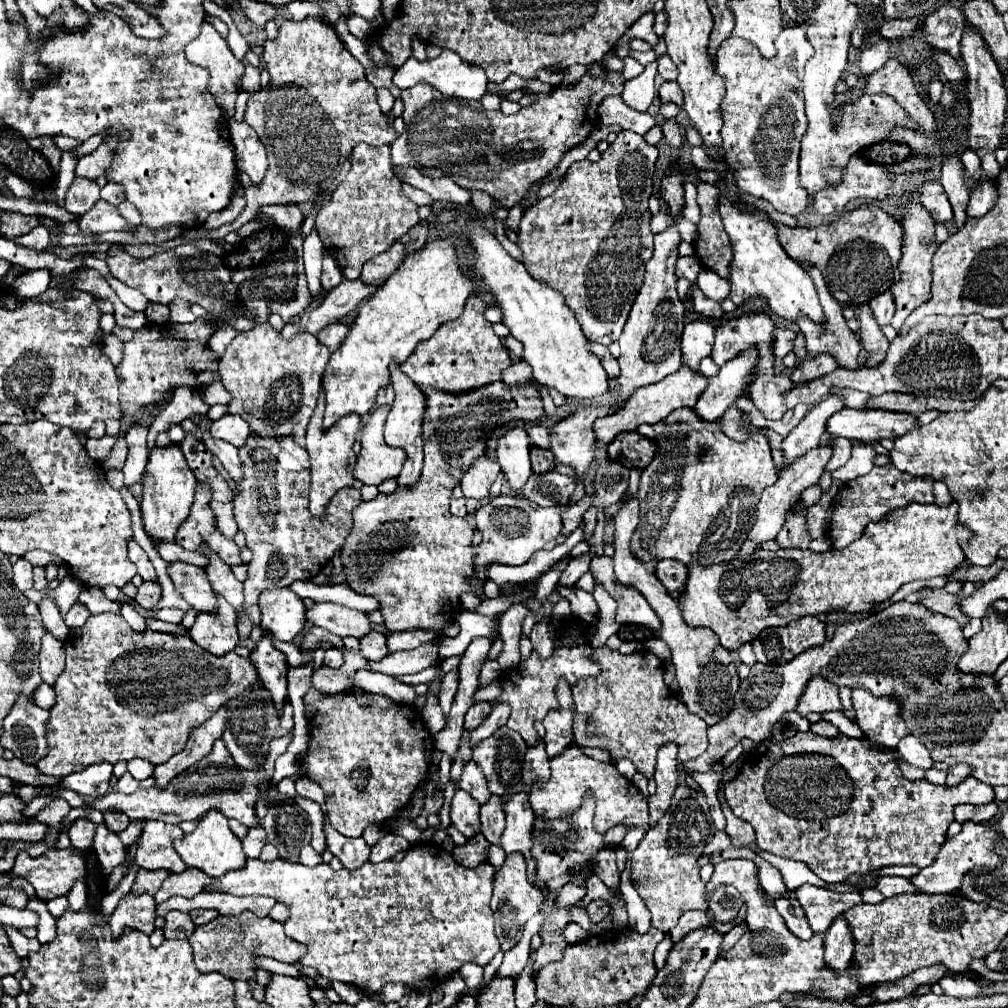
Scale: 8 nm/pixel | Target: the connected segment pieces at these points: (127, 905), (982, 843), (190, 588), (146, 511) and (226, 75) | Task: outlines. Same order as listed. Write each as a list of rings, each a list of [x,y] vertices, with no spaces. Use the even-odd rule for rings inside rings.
[[[129,891],[117,905],[117,909],[113,911],[111,915],[111,931],[113,935],[119,935],[125,927],[133,927],[133,929],[139,929],[147,935],[153,933],[155,925],[155,901],[149,893],[141,893],[141,895],[135,895],[133,891]]]
[[[965,821],[963,823],[963,831],[951,839],[947,839],[935,861],[921,869],[915,877],[911,877],[911,881],[917,885],[917,889],[921,893],[953,893],[961,887],[963,879],[967,873],[971,873],[973,869],[989,869],[993,871],[995,867],[1001,867],[1001,863],[1005,861],[1001,855],[995,853],[995,845],[999,843],[999,831],[993,829],[989,823],[975,823],[975,821]]]
[[[169,563],[167,573],[175,585],[175,589],[183,595],[183,599],[197,611],[213,609],[213,589],[201,567],[189,563]]]
[[[171,443],[167,447],[155,447],[149,453],[149,461],[143,473],[143,485],[145,489],[143,489],[141,513],[143,513],[143,525],[145,525],[147,535],[153,539],[173,541],[173,535],[179,523],[189,515],[195,487],[197,487],[197,479],[193,471],[189,469],[187,459],[177,443]]]
[[[203,21],[199,37],[185,47],[185,57],[189,63],[209,69],[209,91],[213,91],[219,101],[235,97],[235,89],[245,67],[209,21]]]

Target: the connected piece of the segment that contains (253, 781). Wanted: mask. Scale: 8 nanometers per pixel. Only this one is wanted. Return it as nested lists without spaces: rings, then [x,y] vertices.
[[[217,741],[213,745],[213,751],[205,759],[201,759],[201,763],[195,763],[193,767],[185,769],[181,775],[175,775],[165,789],[153,785],[149,789],[139,789],[131,795],[109,793],[109,795],[103,795],[101,799],[95,799],[91,805],[99,809],[101,813],[109,809],[117,809],[117,811],[123,811],[129,819],[141,819],[141,821],[159,819],[165,823],[199,819],[205,811],[209,811],[209,807],[217,807],[225,817],[237,819],[239,823],[245,823],[247,827],[257,827],[259,819],[255,813],[255,803],[259,797],[259,787],[261,783],[267,781],[267,775],[274,774],[275,760],[283,754],[285,745],[281,749],[275,749],[271,747],[270,742],[269,748],[265,763],[259,769],[251,771],[251,769],[239,767],[233,761],[227,747],[223,745],[223,741]]]

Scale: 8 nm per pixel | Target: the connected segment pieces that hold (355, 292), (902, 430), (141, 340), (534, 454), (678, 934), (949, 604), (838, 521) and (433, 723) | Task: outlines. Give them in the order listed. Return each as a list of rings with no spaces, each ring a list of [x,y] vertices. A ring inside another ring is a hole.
[[[343,279],[325,299],[319,303],[315,309],[305,311],[295,323],[285,323],[283,327],[283,337],[291,339],[297,333],[311,333],[317,335],[331,323],[337,323],[341,317],[349,315],[363,299],[371,297],[377,289],[375,287],[365,287],[359,279]]]
[[[841,409],[827,423],[831,437],[847,437],[857,441],[879,441],[883,437],[897,439],[917,427],[917,417],[909,413],[877,409]]]
[[[161,325],[143,327],[135,333],[131,341],[125,343],[123,361],[117,365],[117,375],[121,377],[121,409],[125,415],[135,417],[143,407],[155,405],[165,399],[167,391],[189,385],[193,389],[203,389],[205,385],[219,379],[217,375],[217,355],[209,345],[201,345],[197,341],[183,341],[169,335],[169,331]]]
[[[531,447],[531,465],[533,465],[533,471],[535,473],[545,473],[545,471],[551,471],[555,467],[555,459],[553,459],[553,453],[549,449],[543,449],[543,447]]]
[[[685,911],[677,923],[677,927],[671,931],[673,941],[681,939],[683,935],[687,935],[689,931],[693,931],[693,927],[703,927],[707,923],[707,911]]]
[[[935,589],[933,593],[929,593],[921,605],[925,605],[929,611],[933,613],[943,613],[943,615],[953,615],[955,619],[961,619],[961,625],[967,625],[967,617],[961,613],[961,609],[957,607],[957,595],[949,595],[941,589]]]
[[[873,467],[873,471],[865,477],[859,477],[855,481],[849,481],[841,487],[841,503],[837,505],[837,513],[833,513],[831,525],[829,525],[829,537],[833,539],[833,547],[841,549],[853,543],[857,537],[861,537],[861,531],[865,523],[883,519],[889,511],[897,507],[905,507],[907,503],[933,503],[933,479],[929,477],[911,477],[907,473],[895,471],[889,467]]]
[[[433,689],[427,691],[427,703],[421,709],[421,715],[423,715],[423,721],[429,729],[429,733],[437,733],[445,727],[445,717],[441,713],[441,707],[439,707],[439,701],[437,701],[437,695],[433,693]]]

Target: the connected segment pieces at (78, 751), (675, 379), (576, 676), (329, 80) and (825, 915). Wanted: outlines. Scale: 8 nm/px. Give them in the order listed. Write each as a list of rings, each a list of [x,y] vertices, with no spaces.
[[[101,613],[101,615],[91,615],[85,625],[77,627],[77,629],[71,629],[67,639],[65,639],[65,651],[67,651],[67,661],[65,661],[65,669],[63,673],[59,675],[57,683],[55,683],[55,693],[57,693],[57,701],[55,705],[49,709],[49,721],[47,721],[47,729],[45,729],[45,739],[47,739],[47,755],[43,759],[37,761],[37,769],[45,775],[53,775],[53,777],[65,777],[69,773],[75,773],[75,771],[81,771],[85,769],[87,765],[93,765],[93,763],[111,763],[115,765],[117,761],[131,761],[135,757],[139,759],[145,759],[145,761],[151,761],[153,765],[161,765],[165,763],[169,757],[173,757],[177,751],[181,751],[185,747],[185,741],[191,733],[191,729],[195,725],[201,725],[205,723],[207,719],[211,719],[215,715],[215,711],[227,703],[229,699],[241,695],[245,689],[249,689],[251,685],[257,683],[257,671],[251,663],[251,659],[243,659],[239,657],[237,653],[229,651],[225,653],[223,657],[217,657],[205,649],[201,649],[189,635],[169,635],[169,633],[157,633],[157,631],[133,631],[127,621],[117,615],[117,613]]]
[[[681,365],[679,371],[667,375],[665,379],[657,381],[657,383],[651,383],[651,385],[645,385],[645,387],[639,387],[627,401],[627,405],[613,413],[613,415],[605,415],[605,417],[599,417],[593,425],[595,433],[597,433],[597,441],[599,445],[607,445],[611,443],[619,433],[625,433],[625,431],[635,431],[639,425],[643,423],[657,423],[659,419],[665,419],[663,415],[669,415],[673,409],[679,409],[679,407],[693,407],[695,401],[699,399],[701,391],[705,391],[709,379],[699,373],[699,371],[693,371],[691,367],[687,365]]]
[[[561,631],[561,639],[555,639],[555,653],[549,659],[539,659],[535,653],[529,655],[527,659],[527,667],[513,671],[511,675],[503,675],[503,693],[497,701],[507,701],[511,705],[511,729],[519,731],[521,737],[525,739],[527,745],[535,745],[537,743],[537,733],[533,723],[541,721],[545,717],[545,713],[553,707],[557,707],[555,701],[555,685],[559,677],[565,677],[569,685],[573,685],[575,681],[589,677],[589,675],[597,675],[599,667],[597,663],[589,661],[591,655],[591,647],[587,639],[581,639],[579,643],[569,639],[569,631]]]
[[[307,17],[303,21],[285,19],[279,27],[277,39],[265,39],[261,61],[265,69],[269,71],[271,81],[267,87],[261,87],[261,91],[257,91],[255,97],[249,97],[243,121],[257,131],[261,143],[266,147],[267,157],[269,157],[267,175],[263,183],[251,185],[249,189],[245,189],[247,205],[235,223],[231,223],[229,227],[221,227],[217,231],[205,231],[203,227],[199,227],[197,231],[185,231],[185,241],[197,239],[197,237],[223,239],[225,233],[237,231],[245,223],[255,221],[263,205],[273,205],[273,203],[303,205],[311,201],[315,195],[319,195],[323,189],[327,189],[329,183],[333,183],[343,161],[351,155],[351,149],[357,143],[363,141],[369,145],[389,145],[397,139],[393,127],[387,123],[387,117],[381,113],[377,105],[375,87],[367,81],[363,65],[345,49],[333,25],[317,17]]]
[[[801,885],[795,895],[815,933],[825,933],[839,913],[863,903],[861,893],[837,893],[815,885]]]

